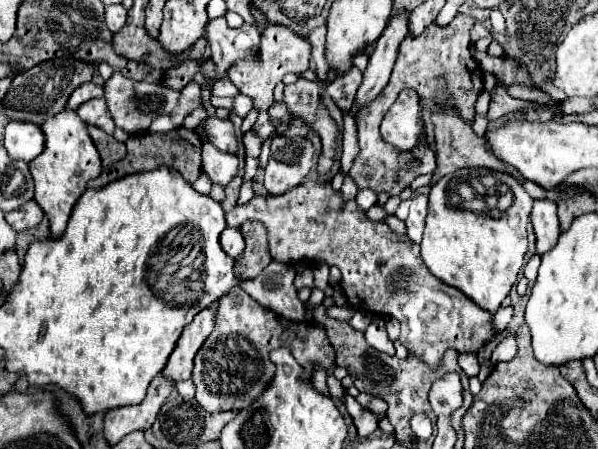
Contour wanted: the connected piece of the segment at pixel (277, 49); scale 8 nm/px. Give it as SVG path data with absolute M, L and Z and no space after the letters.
M270 24L270 26L266 26L266 32L262 36L262 46L260 46L260 52L258 52L258 60L236 62L230 68L228 78L240 90L240 94L252 98L252 102L254 102L253 109L258 111L268 110L274 102L272 90L278 82L282 82L284 74L288 74L288 72L302 74L302 72L308 70L308 62L310 62L310 44L308 44L308 40L304 40L298 34L286 30L284 26Z

